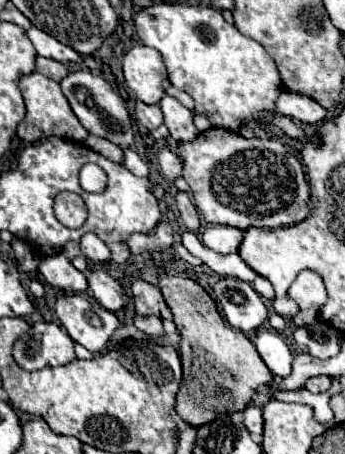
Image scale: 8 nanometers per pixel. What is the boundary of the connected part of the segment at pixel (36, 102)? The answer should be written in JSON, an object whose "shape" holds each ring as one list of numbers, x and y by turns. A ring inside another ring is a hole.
{"shape":[[31,72,19,80,19,90,21,90,25,106,27,106,27,116,17,128,19,138,23,138,27,142,39,142,47,136,65,136,67,140,85,140,87,138,89,132,81,126,77,116,69,108,69,102,61,92,59,82,47,78,41,72]]}

